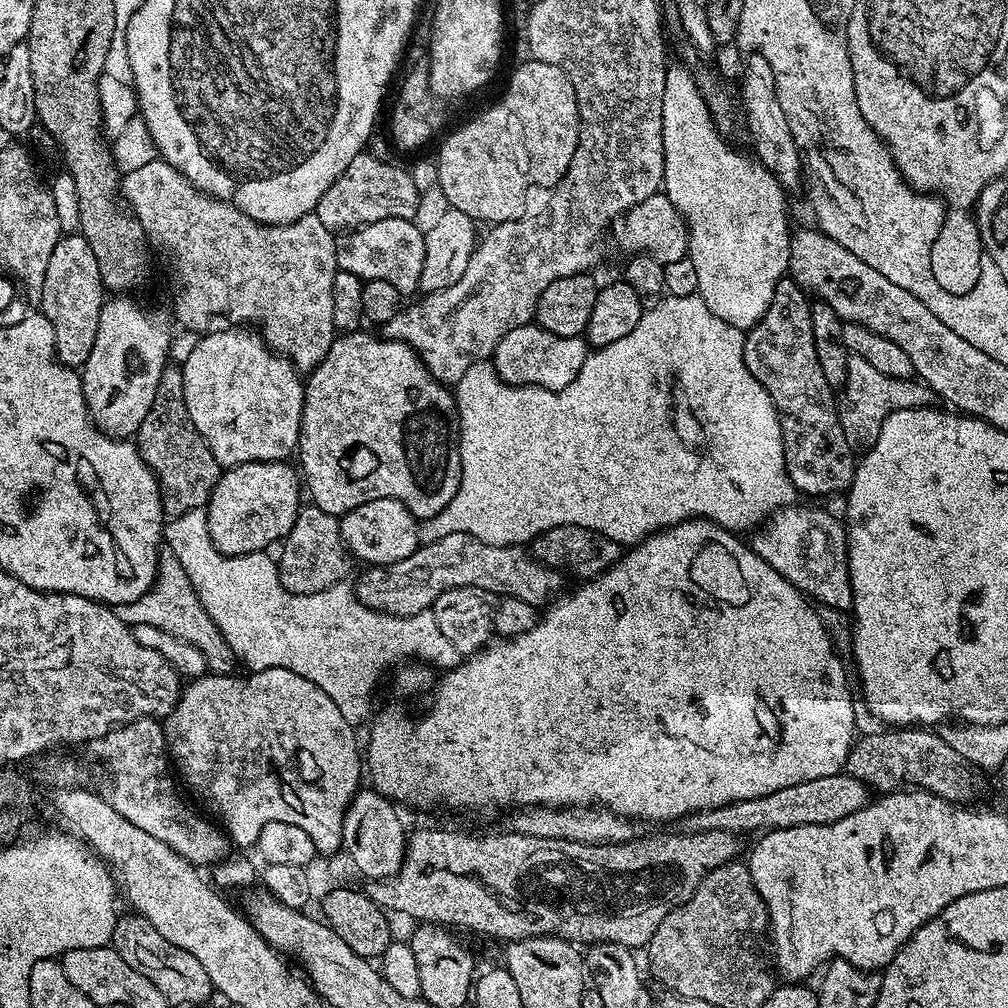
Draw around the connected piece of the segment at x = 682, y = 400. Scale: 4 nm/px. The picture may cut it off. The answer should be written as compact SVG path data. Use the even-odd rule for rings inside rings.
M668 294L653 304L656 304L653 308L652 305L645 307L638 326L634 326L634 330L630 330L626 338L618 338L618 342L610 342L610 346L589 351L586 362L582 362L578 378L574 378L570 386L557 392L505 384L488 362L470 366L470 370L462 374L462 378L454 386L456 411L460 413L460 485L454 498L450 498L450 502L438 515L420 524L420 539L423 543L429 544L438 538L446 538L446 534L465 532L490 546L524 546L554 526L586 526L586 530L594 530L621 546L631 546L640 543L653 532L689 519L690 514L712 520L729 530L752 530L769 519L772 513L797 503L798 493L788 476L784 459L784 434L780 431L780 415L776 413L774 402L770 394L766 394L762 382L758 382L758 378L754 378L754 374L746 370L745 333L730 326L730 322L722 322L718 314L710 314L710 306L706 306L699 294ZM724 440L756 440L756 444L764 444L764 480L780 480L780 492L764 492L764 496L756 496L756 492L732 492L732 480L736 480L736 476L724 476L724 472L716 468L716 448L720 448Z

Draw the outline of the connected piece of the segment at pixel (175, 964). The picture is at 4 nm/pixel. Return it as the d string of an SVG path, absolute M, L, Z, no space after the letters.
M121 915L117 919L111 942L111 947L124 959L126 966L134 966L134 970L146 974L146 978L150 978L150 982L154 982L154 986L158 986L158 990L166 994L173 1006L204 1004L214 996L212 982L206 976L206 969L202 962L198 962L198 958L194 958L194 954L186 954L186 950L174 946L174 942L166 942L166 938L162 938L162 934L158 934L158 930L154 930L154 926L150 926L144 916L131 915Z

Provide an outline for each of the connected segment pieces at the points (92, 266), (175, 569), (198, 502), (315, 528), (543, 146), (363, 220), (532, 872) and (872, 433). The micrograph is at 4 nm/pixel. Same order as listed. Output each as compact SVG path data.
M79 234L61 235L54 246L54 254L50 254L50 262L46 262L46 274L38 289L40 295L39 311L50 318L50 326L54 326L54 346L56 356L68 368L79 369L90 358L90 350L94 350L94 337L98 335L98 322L102 314L102 306L106 303L106 289L102 282L102 274L98 274L98 258L94 258L94 250L90 250L90 242Z
M167 546L160 549L156 581L152 584L150 591L133 603L115 605L114 611L116 617L124 624L133 627L138 625L156 626L197 647L206 657L206 664L213 675L231 675L235 671L234 666L237 667L236 655L222 638L213 619L206 614L205 607L202 606L193 584L186 575L186 570L182 569L182 564L178 562L178 558L174 557L174 552Z
M180 366L172 367L165 367L164 376L158 382L158 390L154 394L154 403L146 413L146 418L142 418L142 426L138 426L134 437L141 458L156 475L164 515L168 518L204 508L222 471L210 446L202 434L198 434L190 418L190 410L186 410L182 394L184 369Z
M313 504L301 507L290 534L283 541L286 549L278 565L280 581L291 593L320 593L347 577L352 558L341 538L340 521L320 507Z
M525 59L525 64L520 64L516 68L516 73L508 80L508 89L504 92L504 97L497 104L489 106L485 112L477 114L473 120L465 122L461 128L456 128L444 140L444 145L440 148L440 161L436 164L436 180L440 183L440 192L448 199L446 202L448 208L457 208L462 210L462 214L466 214L472 220L483 222L485 225L495 226L506 222L507 220L519 220L523 215L524 209L520 202L520 197L527 190L528 184L541 184L545 190L551 189L553 186L563 180L565 173L572 161L574 150L578 146L578 138L580 137L580 111L578 110L578 102L574 94L574 86L570 82L570 78L562 71L557 64L547 64L541 60Z
M362 151L338 174L338 178L322 194L316 207L315 216L322 226L326 226L334 234L345 230L360 228L363 224L382 222L382 218L402 218L411 220L420 208L420 192L412 181L412 176L404 168L396 164L387 164L376 156L368 156Z
M420 828L415 833L414 831L408 837L408 851L404 854L404 864L400 867L399 872L394 876L388 876L384 880L373 880L367 885L366 891L368 897L377 904L379 908L387 910L389 913L401 912L404 916L413 916L416 922L427 922L430 924L439 924L441 926L451 926L453 929L465 928L468 932L485 932L488 936L493 936L496 940L504 940L503 942L511 942L514 940L525 940L531 936L557 936L563 940L570 941L571 944L577 946L591 946L593 944L620 944L623 948L631 948L633 950L643 949L650 942L650 938L654 934L654 930L658 930L659 923L662 922L670 910L682 906L690 898L690 894L694 894L694 890L702 882L702 878L706 878L706 874L710 874L710 870L718 870L718 866L723 864L733 863L737 859L736 856L740 852L741 837L734 832L724 832L722 829L712 829L709 832L686 832L676 830L676 832L664 832L661 836L644 836L641 838L633 838L628 841L622 841L620 844L584 844L581 841L559 840L558 838L542 838L527 836L524 833L518 833L513 830L506 830L501 836L466 836L462 832L443 832L440 828Z
M849 355L846 382L838 392L838 416L840 412L840 432L850 447L860 448L859 450L871 448L882 430L882 422L886 422L892 412L933 407L934 393L927 384L916 378L904 379L908 378L900 374L882 374L882 370L874 370L866 358Z

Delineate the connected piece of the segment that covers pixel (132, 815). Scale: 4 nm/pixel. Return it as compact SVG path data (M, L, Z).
M144 716L133 724L121 724L101 739L91 741L90 748L108 767L112 793L107 793L106 798L114 806L114 810L122 814L122 818L134 822L134 826L158 838L158 842L166 842L170 850L174 850L191 864L216 866L229 855L230 837L223 827L219 823L211 824L210 821L203 820L180 797L179 790L172 788L172 780L168 777L170 757L164 742L164 726L159 719Z

